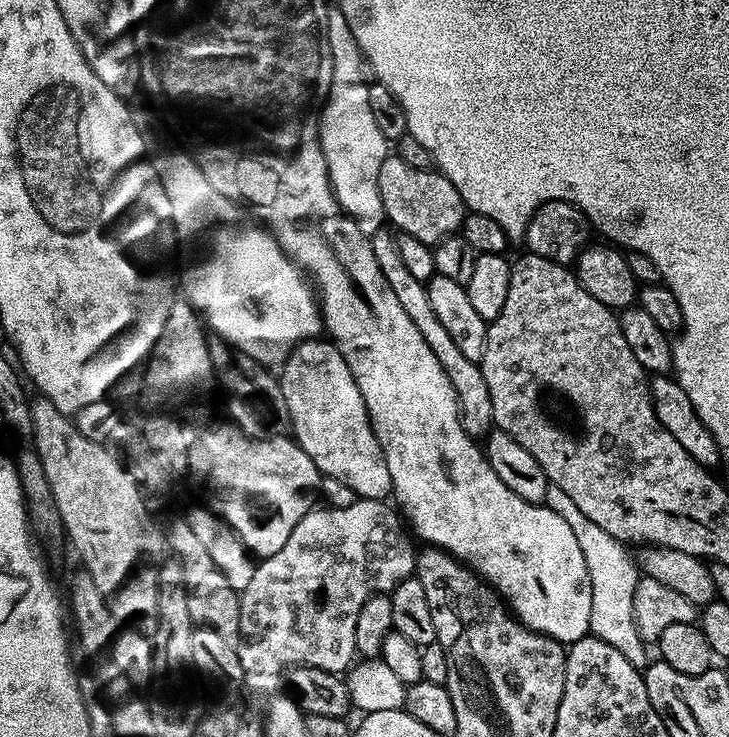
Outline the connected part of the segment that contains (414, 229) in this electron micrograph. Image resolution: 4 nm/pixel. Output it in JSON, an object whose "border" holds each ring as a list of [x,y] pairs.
{"border":[[[395,154],[385,157],[382,170],[378,170],[378,194],[382,194],[387,223],[393,229],[410,234],[410,238],[418,238],[418,242],[433,246],[447,236],[459,233],[466,215],[464,199],[456,189],[455,179],[448,177],[447,180],[443,175],[447,176],[432,168],[414,170],[414,166],[402,162],[402,158]]]}

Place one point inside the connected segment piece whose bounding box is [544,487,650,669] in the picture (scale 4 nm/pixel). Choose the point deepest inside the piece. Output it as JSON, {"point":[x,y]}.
{"point":[614,574]}

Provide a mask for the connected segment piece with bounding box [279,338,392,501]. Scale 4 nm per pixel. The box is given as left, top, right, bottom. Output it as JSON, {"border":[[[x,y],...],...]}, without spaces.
{"border":[[[313,338],[303,340],[292,349],[292,353],[282,365],[282,371],[279,373],[280,389],[284,395],[283,407],[288,408],[288,416],[292,419],[291,435],[296,443],[302,446],[302,450],[306,450],[306,454],[310,454],[310,458],[314,462],[314,466],[320,472],[321,477],[329,476],[330,478],[338,478],[342,482],[346,482],[346,486],[350,486],[350,490],[354,490],[354,494],[361,500],[383,500],[387,501],[392,496],[392,483],[390,482],[390,470],[386,470],[386,458],[380,449],[378,438],[374,434],[372,424],[368,421],[368,411],[366,410],[366,402],[362,398],[362,394],[358,390],[358,382],[354,382],[354,374],[350,374],[350,366],[346,366],[346,358],[342,358],[342,354],[336,349],[335,344],[324,338]]]}

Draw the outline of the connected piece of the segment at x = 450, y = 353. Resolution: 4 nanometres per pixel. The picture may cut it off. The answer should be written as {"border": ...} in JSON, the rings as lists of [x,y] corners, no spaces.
{"border":[[[387,227],[379,228],[376,232],[371,233],[374,258],[378,258],[378,266],[382,266],[382,274],[386,274],[386,282],[390,286],[390,290],[394,290],[394,295],[398,297],[402,310],[406,310],[410,322],[414,322],[414,326],[418,326],[422,338],[426,338],[426,346],[430,346],[430,350],[434,350],[434,358],[438,358],[442,370],[446,370],[446,378],[450,378],[450,386],[454,386],[456,401],[460,404],[462,426],[473,438],[487,437],[488,433],[493,431],[494,425],[490,406],[490,390],[486,386],[486,378],[482,378],[480,365],[470,362],[470,358],[466,358],[466,354],[462,354],[462,350],[458,350],[454,338],[450,338],[450,333],[442,327],[442,322],[438,322],[438,318],[434,315],[434,309],[430,306],[427,287],[422,282],[418,282],[418,278],[410,275],[410,270],[398,250],[396,238],[397,233]]]}

